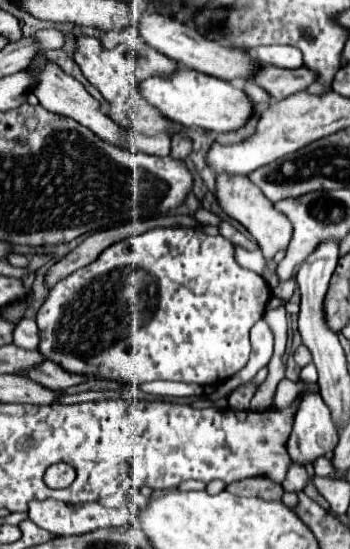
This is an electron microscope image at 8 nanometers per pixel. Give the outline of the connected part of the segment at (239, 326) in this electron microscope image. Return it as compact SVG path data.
M155 227L141 235L113 243L93 263L89 263L83 269L77 269L73 275L69 275L65 281L57 283L57 287L53 287L49 291L49 297L45 299L45 303L41 305L41 309L35 317L37 327L39 327L39 337L41 337L37 351L45 359L57 363L59 367L63 367L69 373L93 375L93 377L99 377L105 381L115 381L119 385L137 385L139 387L147 381L157 381L157 379L197 383L201 387L221 385L223 381L227 381L229 377L233 377L237 371L241 371L247 365L249 355L251 355L249 329L253 327L253 323L257 323L257 319L263 317L265 303L269 301L269 297L271 297L269 285L255 271L249 271L249 269L243 269L237 265L237 261L233 257L233 243L227 241L225 237L221 237L221 235L211 237L207 233L201 233L201 231L195 231L189 227Z

